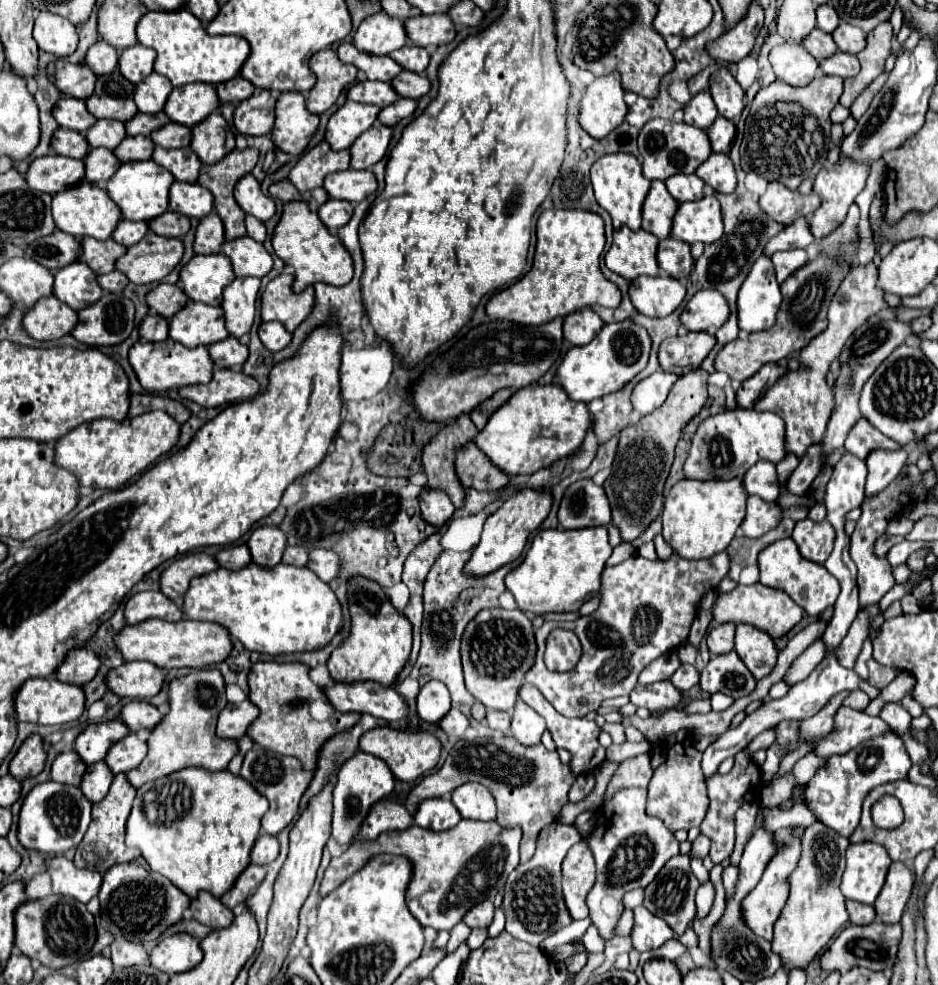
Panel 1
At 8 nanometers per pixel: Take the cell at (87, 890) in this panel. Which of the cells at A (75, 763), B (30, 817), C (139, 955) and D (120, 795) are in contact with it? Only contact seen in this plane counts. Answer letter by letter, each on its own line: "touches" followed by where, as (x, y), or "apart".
A: apart
B: touches (56, 854)
C: apart
D: touches (85, 868)

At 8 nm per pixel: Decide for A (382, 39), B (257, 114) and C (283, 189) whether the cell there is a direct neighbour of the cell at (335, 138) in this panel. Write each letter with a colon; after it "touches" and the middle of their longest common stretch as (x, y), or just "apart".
A: apart
B: apart
C: apart

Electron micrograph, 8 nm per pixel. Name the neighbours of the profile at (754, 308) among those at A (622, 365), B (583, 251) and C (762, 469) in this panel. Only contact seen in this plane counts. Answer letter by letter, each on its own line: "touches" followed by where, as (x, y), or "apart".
A: apart
B: apart
C: apart

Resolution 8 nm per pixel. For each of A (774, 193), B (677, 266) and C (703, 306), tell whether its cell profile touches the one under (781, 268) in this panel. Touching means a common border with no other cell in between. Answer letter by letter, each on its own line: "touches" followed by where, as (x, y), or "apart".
A: apart
B: apart
C: apart

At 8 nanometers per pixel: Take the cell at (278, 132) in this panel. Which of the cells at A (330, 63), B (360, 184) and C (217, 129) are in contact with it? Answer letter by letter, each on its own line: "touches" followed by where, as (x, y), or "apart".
A: touches (307, 108)
B: apart
C: apart

